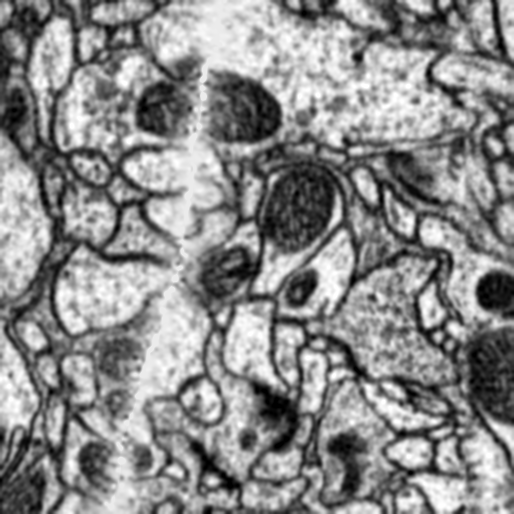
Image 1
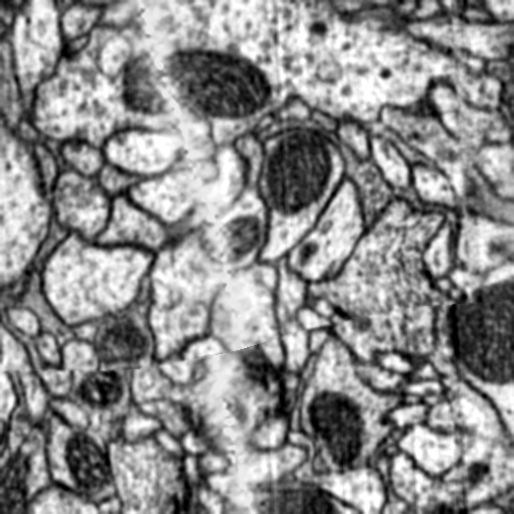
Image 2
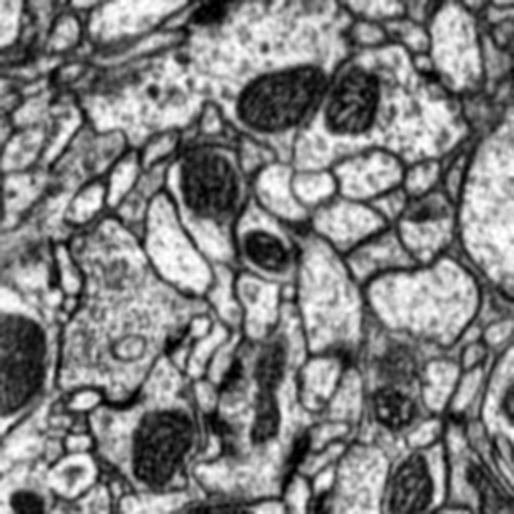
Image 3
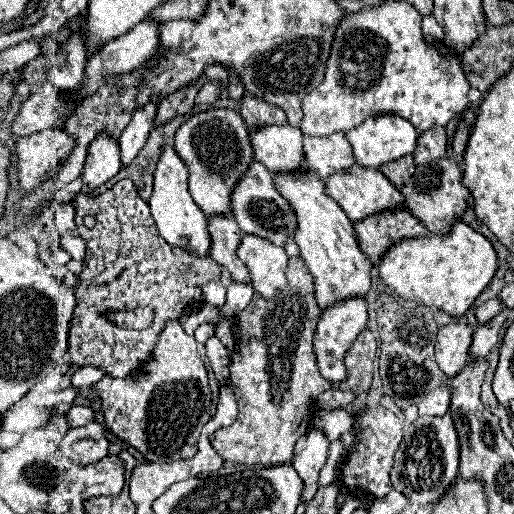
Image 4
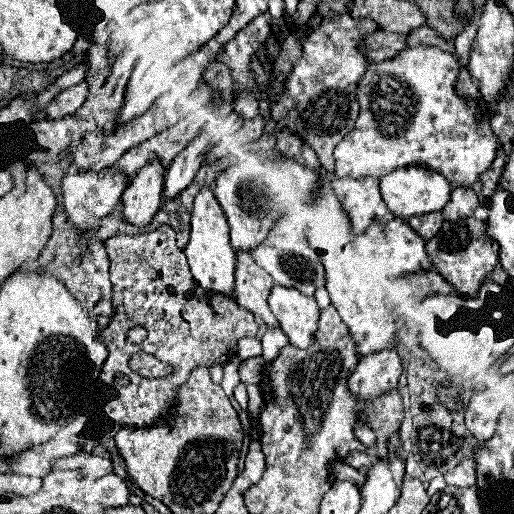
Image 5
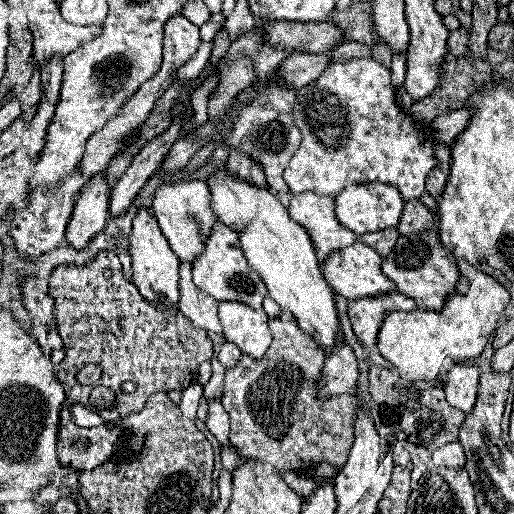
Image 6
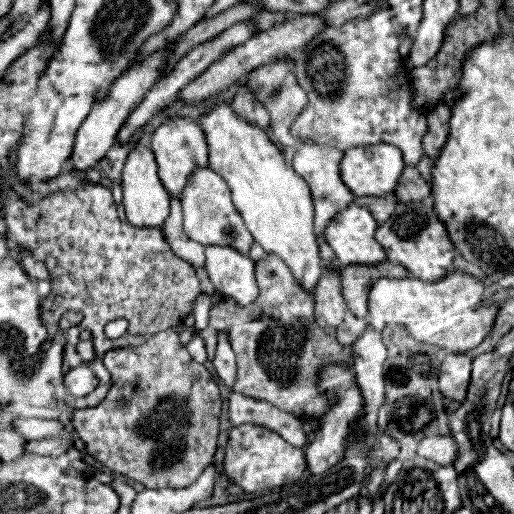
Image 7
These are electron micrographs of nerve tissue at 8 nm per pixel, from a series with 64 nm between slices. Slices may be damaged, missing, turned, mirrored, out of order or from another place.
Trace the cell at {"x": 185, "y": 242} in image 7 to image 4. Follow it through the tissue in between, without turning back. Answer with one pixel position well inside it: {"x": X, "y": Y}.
{"x": 227, "y": 235}

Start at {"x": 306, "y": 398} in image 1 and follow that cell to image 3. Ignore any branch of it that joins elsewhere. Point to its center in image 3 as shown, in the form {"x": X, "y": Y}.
{"x": 199, "y": 358}

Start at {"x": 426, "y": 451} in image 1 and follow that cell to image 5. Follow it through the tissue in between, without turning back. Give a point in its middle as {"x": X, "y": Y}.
{"x": 98, "y": 467}

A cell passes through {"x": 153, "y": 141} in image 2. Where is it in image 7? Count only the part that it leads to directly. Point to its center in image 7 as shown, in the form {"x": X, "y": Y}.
{"x": 368, "y": 170}

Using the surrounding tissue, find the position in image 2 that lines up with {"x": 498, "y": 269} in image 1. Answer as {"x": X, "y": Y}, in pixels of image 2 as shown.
{"x": 499, "y": 226}

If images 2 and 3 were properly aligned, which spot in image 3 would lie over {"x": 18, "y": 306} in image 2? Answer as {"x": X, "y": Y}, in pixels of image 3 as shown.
{"x": 496, "y": 321}

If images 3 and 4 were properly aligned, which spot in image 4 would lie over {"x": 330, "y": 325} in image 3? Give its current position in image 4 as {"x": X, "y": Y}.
{"x": 341, "y": 292}

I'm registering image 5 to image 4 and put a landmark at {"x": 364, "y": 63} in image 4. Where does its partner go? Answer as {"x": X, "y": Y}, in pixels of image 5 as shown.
{"x": 397, "y": 115}

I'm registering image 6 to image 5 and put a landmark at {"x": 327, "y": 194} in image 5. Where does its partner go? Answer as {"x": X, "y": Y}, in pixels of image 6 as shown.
{"x": 279, "y": 222}

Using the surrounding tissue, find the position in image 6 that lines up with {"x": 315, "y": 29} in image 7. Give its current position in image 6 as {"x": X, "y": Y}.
{"x": 305, "y": 69}

